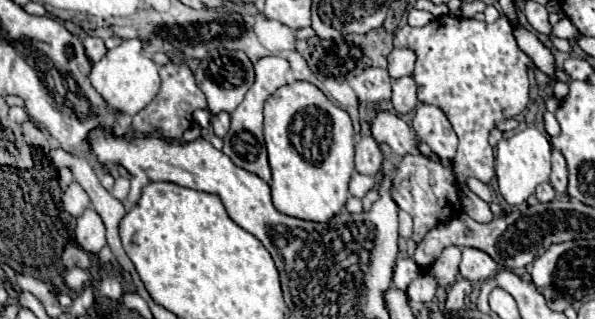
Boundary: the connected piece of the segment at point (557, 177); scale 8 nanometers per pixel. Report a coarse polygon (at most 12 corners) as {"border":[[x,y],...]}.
{"border":[[552,152],[552,188],[564,196],[568,184],[566,160]]}

